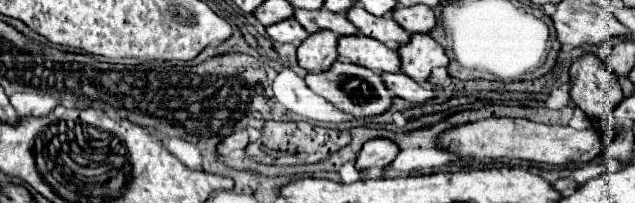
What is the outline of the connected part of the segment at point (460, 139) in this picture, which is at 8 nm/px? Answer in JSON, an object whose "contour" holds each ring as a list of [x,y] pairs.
{"contour":[[[489,118],[477,120],[461,126],[453,126],[439,134],[437,148],[451,152],[459,158],[483,160],[483,158],[519,158],[519,160],[533,160],[545,164],[585,164],[599,156],[605,150],[605,142],[611,138],[613,132],[597,132],[593,128],[575,130],[571,126],[547,126],[537,124],[523,118]]]}

